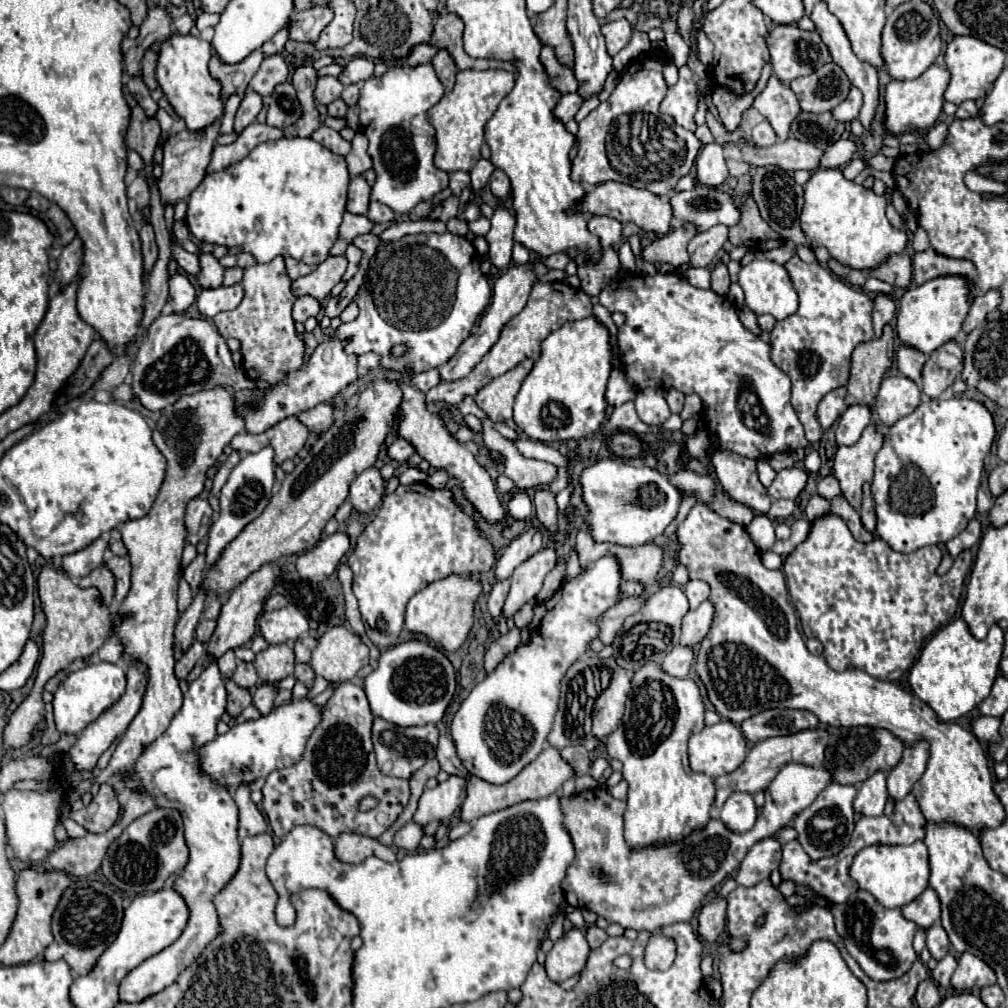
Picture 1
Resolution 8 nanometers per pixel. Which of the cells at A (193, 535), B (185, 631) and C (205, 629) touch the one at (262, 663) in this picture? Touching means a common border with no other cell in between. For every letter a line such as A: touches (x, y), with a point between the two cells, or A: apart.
A: apart
B: apart
C: apart

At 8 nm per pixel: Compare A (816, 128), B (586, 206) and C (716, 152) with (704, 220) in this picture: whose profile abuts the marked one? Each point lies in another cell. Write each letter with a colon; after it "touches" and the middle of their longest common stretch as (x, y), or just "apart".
A: apart
B: touches (670, 209)
C: touches (707, 185)

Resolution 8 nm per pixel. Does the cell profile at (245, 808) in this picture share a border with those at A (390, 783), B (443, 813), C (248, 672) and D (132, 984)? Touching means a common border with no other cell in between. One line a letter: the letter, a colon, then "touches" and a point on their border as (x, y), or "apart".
A: touches (265, 817)
B: apart
C: apart
D: touches (237, 814)

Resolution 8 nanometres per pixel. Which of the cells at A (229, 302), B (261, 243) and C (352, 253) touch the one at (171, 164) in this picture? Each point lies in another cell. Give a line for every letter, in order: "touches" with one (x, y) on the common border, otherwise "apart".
A: apart
B: touches (196, 186)
C: apart

